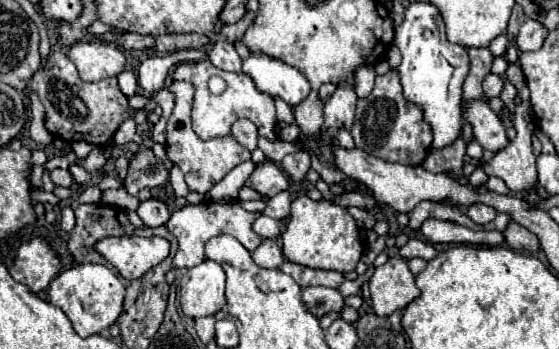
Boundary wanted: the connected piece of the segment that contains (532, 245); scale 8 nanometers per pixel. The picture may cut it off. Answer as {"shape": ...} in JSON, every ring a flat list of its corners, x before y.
{"shape":[[511,222,509,228,503,232,505,234,505,242,513,248,513,250,519,250,519,252,527,252,527,254,535,254,541,244,539,244,539,238,529,232,527,228]]}

